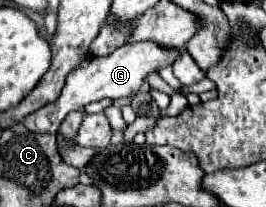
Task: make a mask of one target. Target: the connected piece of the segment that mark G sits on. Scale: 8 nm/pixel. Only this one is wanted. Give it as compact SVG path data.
M130 42L130 44L116 48L110 56L88 58L76 70L72 70L72 74L68 74L66 86L62 88L60 98L56 98L56 102L50 102L50 104L42 106L40 110L28 114L24 124L32 132L56 134L70 110L82 110L88 102L96 102L102 98L116 100L122 96L132 96L140 90L140 86L148 78L148 74L158 72L160 66L170 66L172 62L176 62L178 56L180 56L180 50L160 50L160 46L152 46L152 42Z

